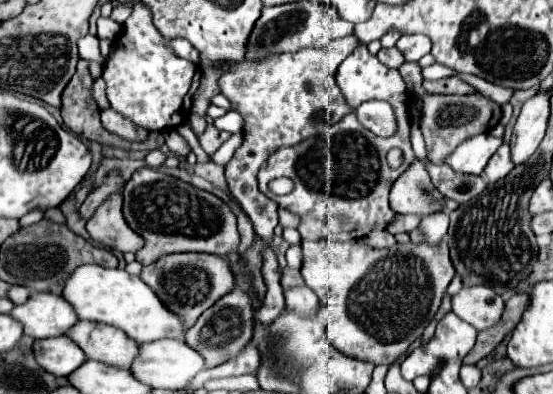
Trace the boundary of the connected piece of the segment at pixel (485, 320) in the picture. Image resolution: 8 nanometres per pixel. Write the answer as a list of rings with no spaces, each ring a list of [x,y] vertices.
[[[462,287],[452,297],[452,311],[478,331],[484,331],[502,319],[504,301],[490,287]]]

